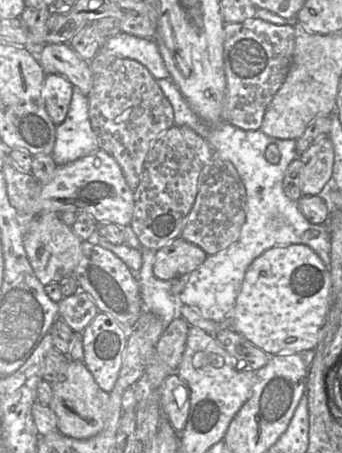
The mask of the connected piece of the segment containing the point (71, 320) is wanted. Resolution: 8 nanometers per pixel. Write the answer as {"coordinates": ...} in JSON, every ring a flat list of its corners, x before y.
{"coordinates":[[81,289,70,296,63,297,58,306,59,317,78,333,82,333,99,312,88,293]]}

